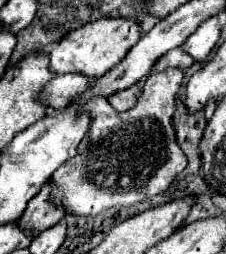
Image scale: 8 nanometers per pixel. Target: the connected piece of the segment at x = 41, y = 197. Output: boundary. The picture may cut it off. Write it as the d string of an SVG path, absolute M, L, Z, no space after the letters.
M178 68L166 70L164 74L150 74L144 82L142 96L136 106L118 112L112 108L108 98L92 98L80 110L88 112L92 122L86 138L80 142L80 154L64 162L50 178L50 188L44 186L36 194L16 226L28 236L38 236L46 228L54 226L64 218L66 212L76 216L96 216L108 208L124 208L140 204L170 188L172 180L188 166L186 154L178 146L172 114L176 110L176 94L182 86L184 72Z

